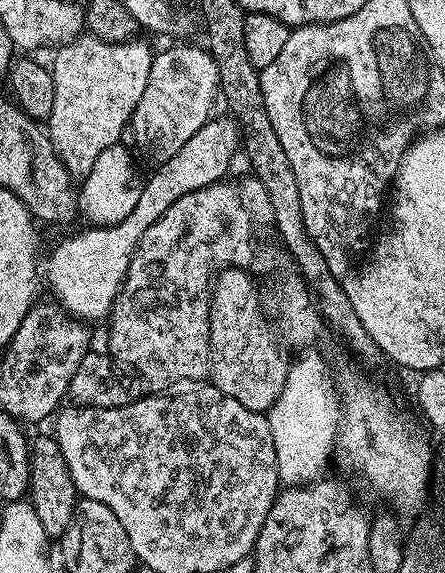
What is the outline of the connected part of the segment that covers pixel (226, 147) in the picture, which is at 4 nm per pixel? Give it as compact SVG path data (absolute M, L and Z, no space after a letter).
M212 117L205 125L201 125L201 129L197 129L197 133L193 133L193 137L189 137L189 141L185 141L185 145L181 145L174 157L158 164L154 168L155 172L146 176L141 201L137 201L137 209L133 209L125 221L112 227L88 226L87 231L80 235L61 240L47 259L47 279L55 290L54 298L62 308L80 321L106 320L119 298L119 291L123 288L127 270L145 229L160 219L165 209L173 205L173 201L185 197L185 193L193 193L197 189L205 189L226 180L227 170L230 169L235 154L240 154L240 151L239 124L230 117Z

